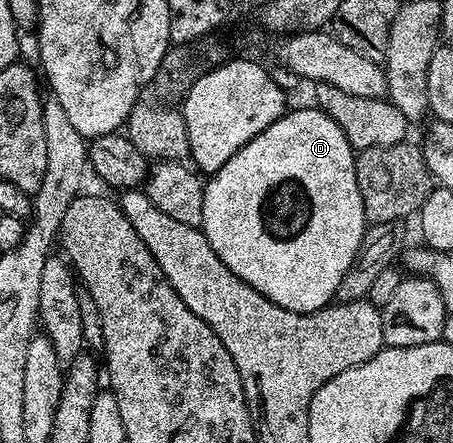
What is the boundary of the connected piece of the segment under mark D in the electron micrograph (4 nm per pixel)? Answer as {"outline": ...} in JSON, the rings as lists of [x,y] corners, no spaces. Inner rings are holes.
{"outline":[[[316,108],[292,110],[282,114],[279,120],[275,120],[275,124],[259,132],[259,136],[255,136],[243,148],[239,148],[239,152],[235,152],[231,160],[227,160],[227,164],[223,164],[223,168],[219,168],[217,173],[205,182],[203,220],[200,229],[205,231],[211,248],[215,248],[215,256],[219,256],[219,260],[223,260],[223,264],[227,264],[227,268],[231,268],[231,272],[239,276],[239,280],[251,284],[251,288],[267,296],[267,300],[271,300],[276,306],[282,306],[300,314],[310,314],[316,310],[322,310],[334,301],[339,280],[347,276],[347,268],[351,268],[351,264],[357,259],[357,253],[362,248],[367,223],[363,212],[363,196],[357,183],[355,151],[353,145],[347,140],[347,136],[343,136],[343,128],[339,128],[339,124],[335,124],[335,120],[331,120],[331,116],[327,116],[322,110]]]}

